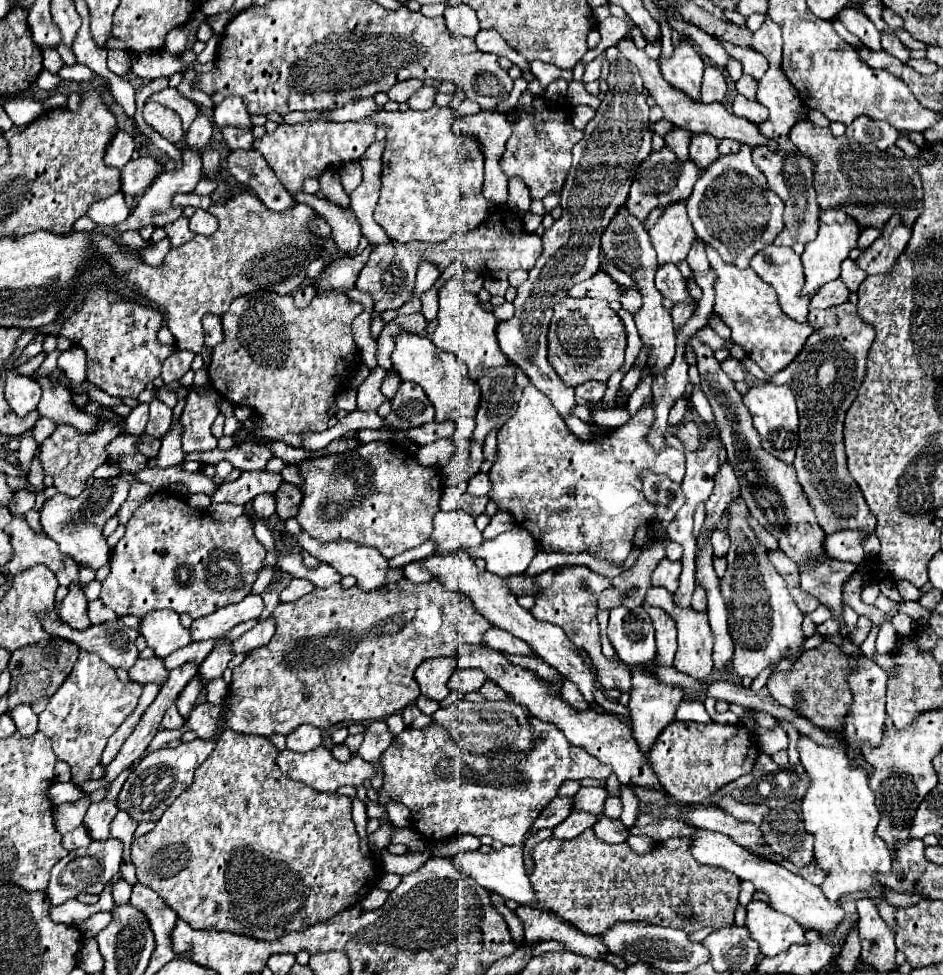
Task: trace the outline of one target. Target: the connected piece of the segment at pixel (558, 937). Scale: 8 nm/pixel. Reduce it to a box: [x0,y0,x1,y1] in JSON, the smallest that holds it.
[516,905,608,959]

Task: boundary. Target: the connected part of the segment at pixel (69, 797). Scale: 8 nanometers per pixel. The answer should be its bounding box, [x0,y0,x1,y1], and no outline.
[48,783,80,805]

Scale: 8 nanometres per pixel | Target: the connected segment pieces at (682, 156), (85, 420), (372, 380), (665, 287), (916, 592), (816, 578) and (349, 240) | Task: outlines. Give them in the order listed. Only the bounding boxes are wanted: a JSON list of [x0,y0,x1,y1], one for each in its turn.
[[666,129,690,161],[34,377,96,431],[358,365,388,411],[656,263,690,303],[896,579,920,601],[800,559,854,623],[293,191,362,253]]

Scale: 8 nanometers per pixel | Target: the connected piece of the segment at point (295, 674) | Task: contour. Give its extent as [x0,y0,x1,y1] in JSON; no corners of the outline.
[148,577,490,751]

